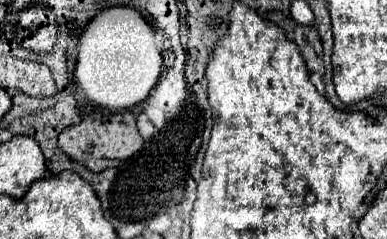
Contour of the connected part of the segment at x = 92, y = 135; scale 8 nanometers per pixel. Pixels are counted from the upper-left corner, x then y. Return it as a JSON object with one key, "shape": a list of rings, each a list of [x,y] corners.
{"shape":[[[118,112],[112,114],[112,120],[102,120],[100,114],[86,116],[80,124],[68,126],[62,130],[58,138],[58,146],[78,164],[86,166],[92,172],[102,172],[106,168],[114,168],[116,162],[128,160],[142,148],[142,136],[136,128],[136,118],[132,112]]]}

